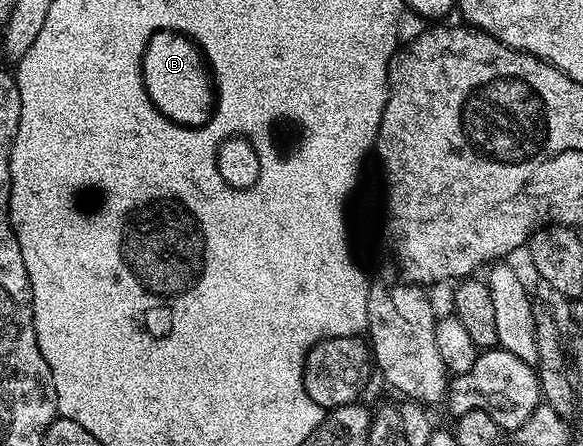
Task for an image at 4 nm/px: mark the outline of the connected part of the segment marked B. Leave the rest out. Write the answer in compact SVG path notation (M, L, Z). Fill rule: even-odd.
M156 31L151 37L149 37L148 47L144 50L144 87L148 90L150 101L157 107L157 109L168 119L173 119L174 122L179 123L181 127L200 127L212 118L214 110L214 79L210 74L210 68L206 62L206 56L203 50L201 50L193 40L189 39L187 35L180 34L179 31Z

